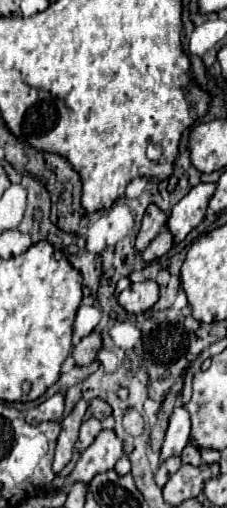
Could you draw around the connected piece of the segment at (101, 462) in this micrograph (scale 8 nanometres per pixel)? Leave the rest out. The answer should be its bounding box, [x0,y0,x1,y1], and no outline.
[48,429,124,491]

